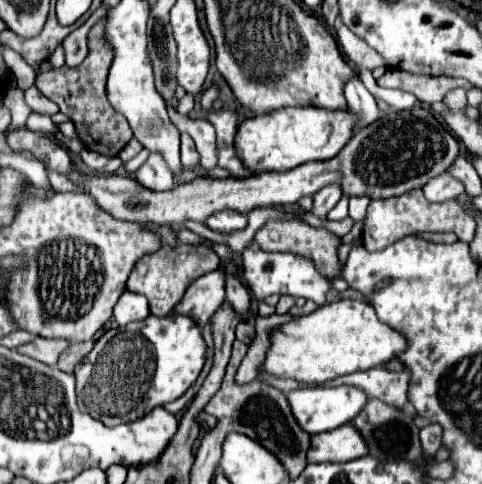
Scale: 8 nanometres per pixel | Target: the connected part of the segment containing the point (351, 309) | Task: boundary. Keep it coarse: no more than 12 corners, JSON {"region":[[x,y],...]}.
{"region":[[337,300],[273,332],[263,370],[305,384],[385,366],[405,336]]}

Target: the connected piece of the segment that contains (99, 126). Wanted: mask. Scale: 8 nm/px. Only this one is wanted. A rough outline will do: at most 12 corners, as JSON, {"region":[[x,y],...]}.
{"region":[[101,26],[89,56],[37,76],[89,150],[117,156],[133,138],[107,100],[111,54]]}

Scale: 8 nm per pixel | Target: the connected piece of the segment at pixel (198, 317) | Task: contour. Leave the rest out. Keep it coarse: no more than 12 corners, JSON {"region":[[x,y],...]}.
{"region":[[225,272],[197,278],[175,314],[205,326],[225,302]]}

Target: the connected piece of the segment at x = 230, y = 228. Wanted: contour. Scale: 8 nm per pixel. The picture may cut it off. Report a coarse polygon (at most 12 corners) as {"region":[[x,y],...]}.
{"region":[[221,210],[205,226],[221,234],[233,234],[247,226],[247,216]]}

